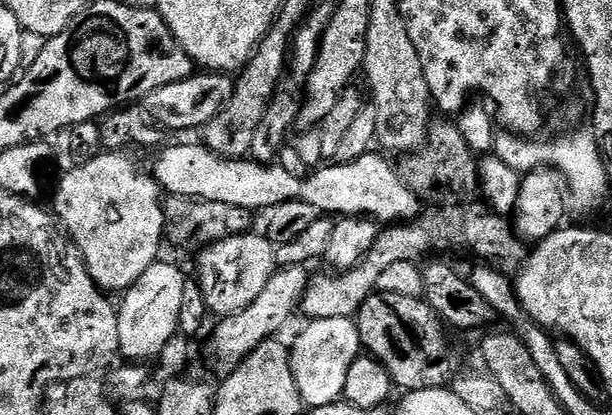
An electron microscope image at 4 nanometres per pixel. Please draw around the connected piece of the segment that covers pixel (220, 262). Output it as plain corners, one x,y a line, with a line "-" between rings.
248,231
208,245
198,254
199,274
197,280
205,295
205,303
216,318
232,317
237,311
245,311
269,283
277,271
277,249
262,232

